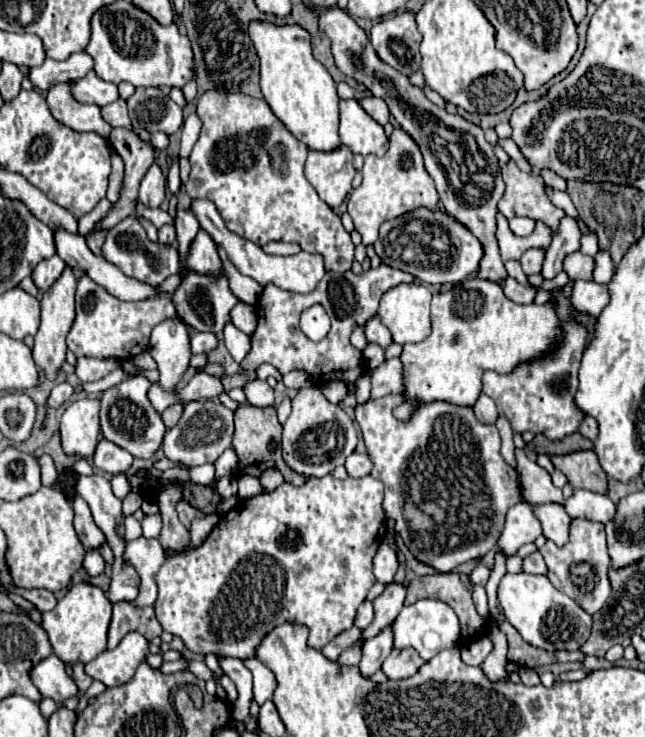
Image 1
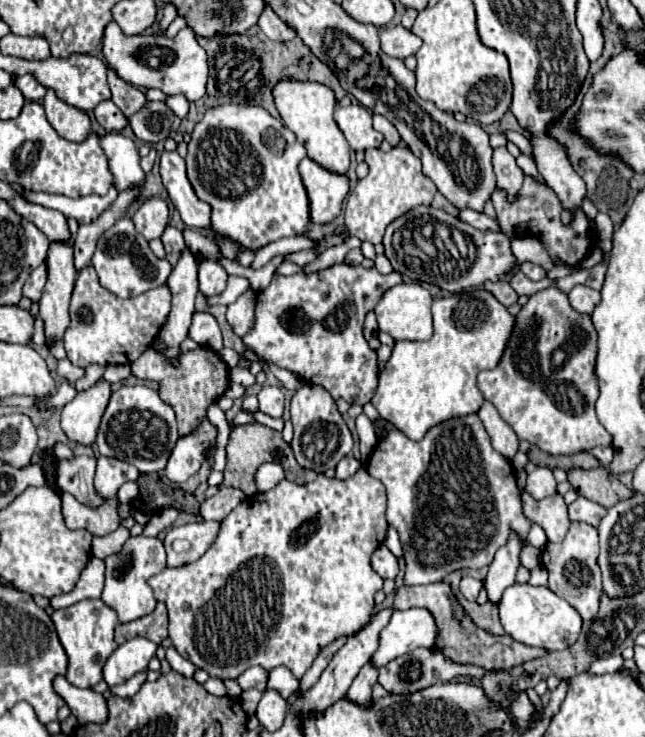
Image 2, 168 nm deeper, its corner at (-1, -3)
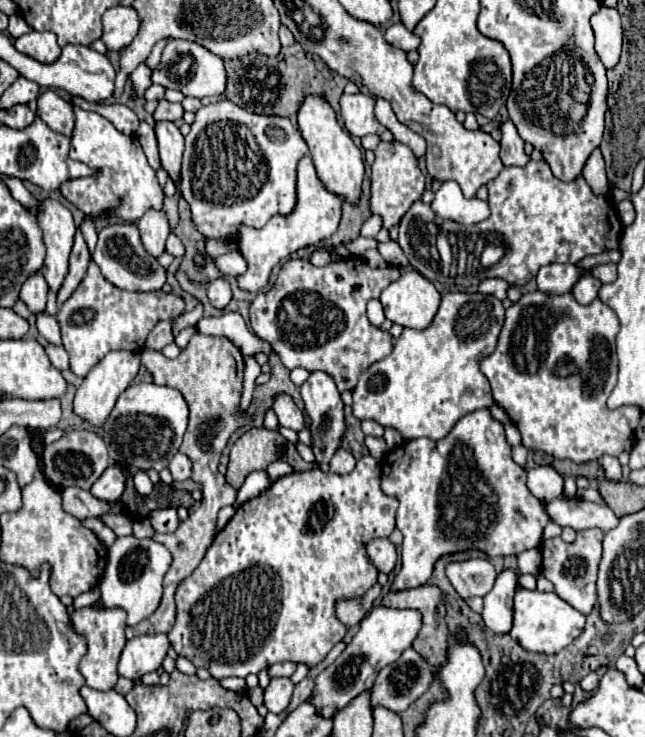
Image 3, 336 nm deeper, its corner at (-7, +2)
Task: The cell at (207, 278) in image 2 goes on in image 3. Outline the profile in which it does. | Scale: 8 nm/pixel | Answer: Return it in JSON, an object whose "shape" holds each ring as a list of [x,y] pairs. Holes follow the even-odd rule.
{"shape":[[[215,279],[209,289],[207,289],[207,297],[209,297],[209,303],[215,307],[215,309],[225,309],[231,301],[231,289],[229,289],[229,283],[225,279]]]}

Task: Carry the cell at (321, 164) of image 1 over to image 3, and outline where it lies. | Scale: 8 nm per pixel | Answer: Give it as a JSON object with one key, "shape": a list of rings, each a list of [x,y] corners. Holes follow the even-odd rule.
{"shape":[[[305,155],[299,165],[297,165],[297,203],[295,211],[291,215],[273,215],[261,231],[251,229],[251,227],[241,227],[239,229],[239,253],[247,261],[247,271],[243,275],[237,275],[237,285],[243,291],[249,293],[259,293],[267,283],[273,267],[289,257],[291,253],[305,249],[305,247],[315,247],[323,239],[329,239],[339,225],[341,219],[341,199],[333,193],[329,193],[323,183],[319,181],[313,161],[309,155]]]}

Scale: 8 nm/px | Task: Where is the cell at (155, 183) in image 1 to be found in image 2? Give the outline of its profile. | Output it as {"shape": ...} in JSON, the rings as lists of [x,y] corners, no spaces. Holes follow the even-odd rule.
{"shape":[[[159,198],[145,200],[137,208],[137,212],[133,214],[131,220],[133,220],[137,232],[141,232],[147,240],[159,238],[169,222],[169,210],[167,210],[165,200],[159,200]]]}

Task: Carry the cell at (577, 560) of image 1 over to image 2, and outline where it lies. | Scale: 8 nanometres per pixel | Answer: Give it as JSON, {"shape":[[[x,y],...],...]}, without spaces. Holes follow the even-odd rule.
{"shape":[[[571,522],[571,528],[563,542],[559,542],[559,544],[547,542],[547,546],[543,548],[541,564],[549,572],[549,588],[557,596],[565,598],[581,614],[583,620],[591,620],[597,614],[599,598],[603,594],[597,556],[599,556],[597,528],[593,528],[591,524],[585,524],[585,522]]]}

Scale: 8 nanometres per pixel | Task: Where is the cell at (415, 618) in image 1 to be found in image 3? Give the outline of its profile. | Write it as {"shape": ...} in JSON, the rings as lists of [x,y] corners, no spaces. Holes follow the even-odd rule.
{"shape":[[[373,607],[369,615],[361,619],[359,631],[347,643],[343,653],[335,659],[335,665],[329,665],[315,677],[315,687],[311,691],[311,703],[319,715],[331,719],[337,711],[347,707],[355,695],[369,691],[377,673],[389,663],[397,661],[399,655],[411,647],[413,639],[421,629],[421,613],[411,609],[385,609]]]}

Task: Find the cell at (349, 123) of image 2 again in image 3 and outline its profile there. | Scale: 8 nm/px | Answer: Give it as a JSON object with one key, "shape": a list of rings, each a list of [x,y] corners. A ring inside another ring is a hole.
{"shape":[[[343,93],[339,99],[339,105],[341,105],[341,115],[345,121],[345,127],[351,135],[355,135],[355,137],[365,137],[369,134],[381,135],[386,130],[373,115],[373,109],[375,109],[373,95]]]}

